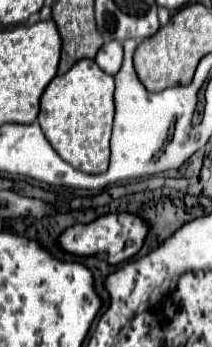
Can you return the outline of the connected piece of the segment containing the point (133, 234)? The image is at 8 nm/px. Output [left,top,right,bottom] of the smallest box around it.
[57,214,149,264]

